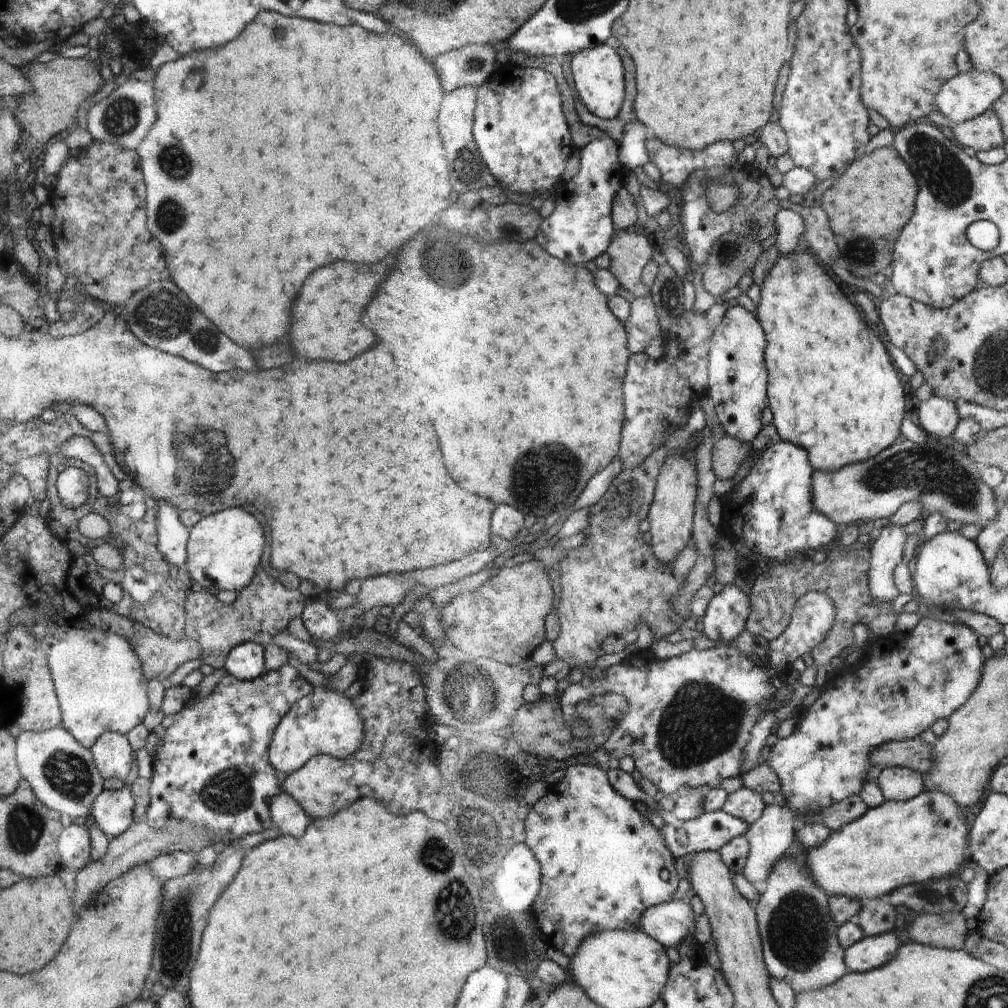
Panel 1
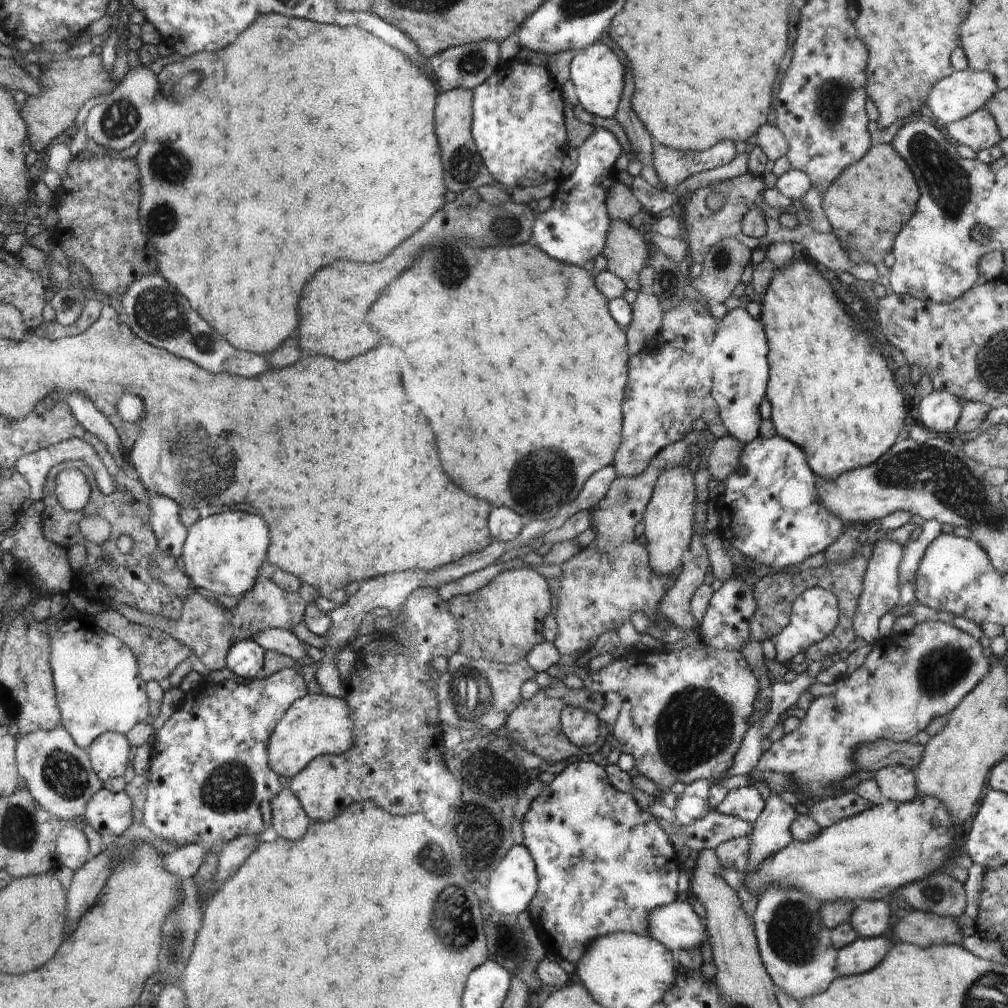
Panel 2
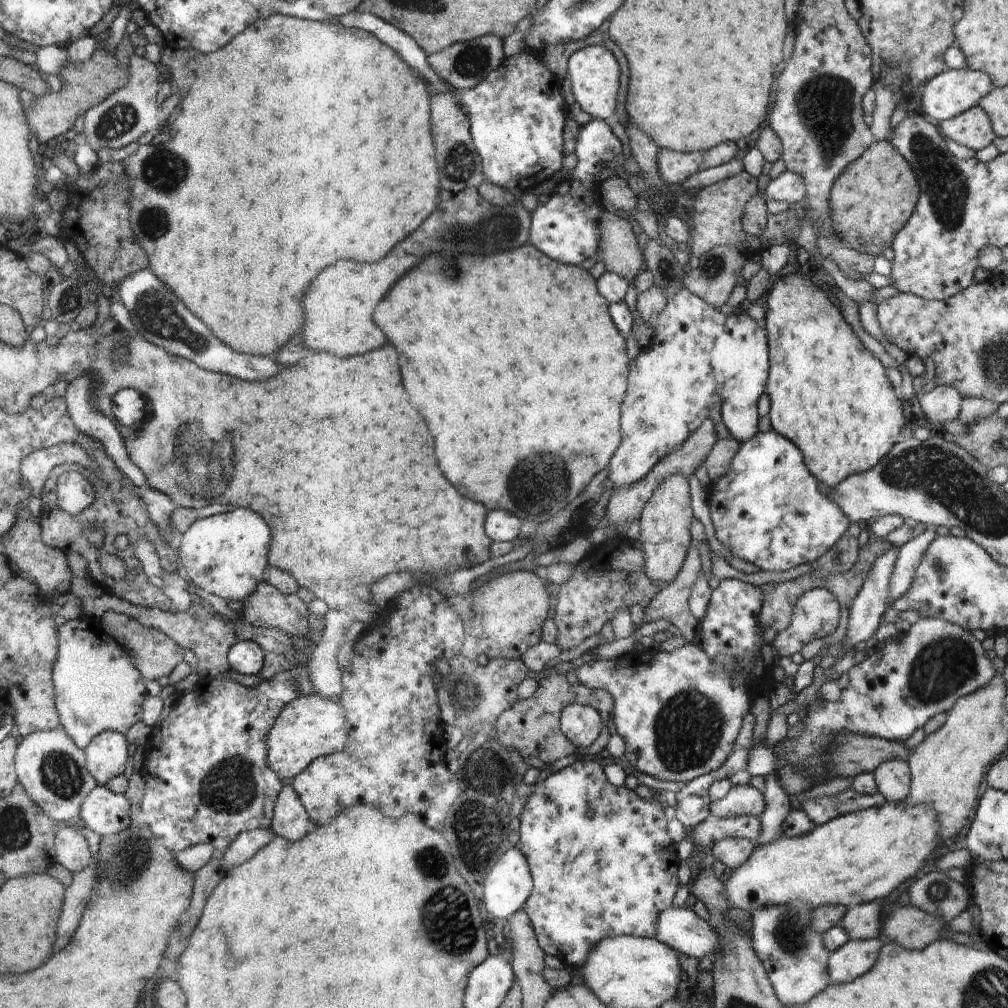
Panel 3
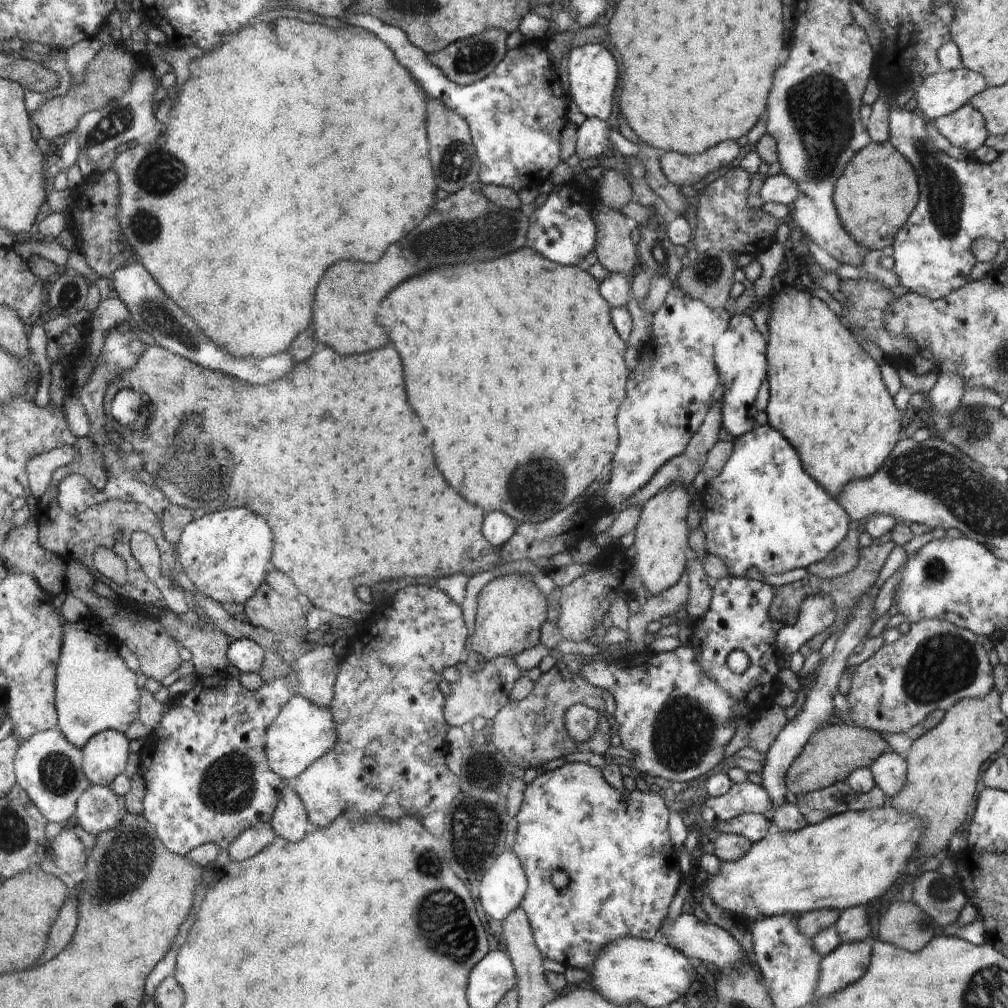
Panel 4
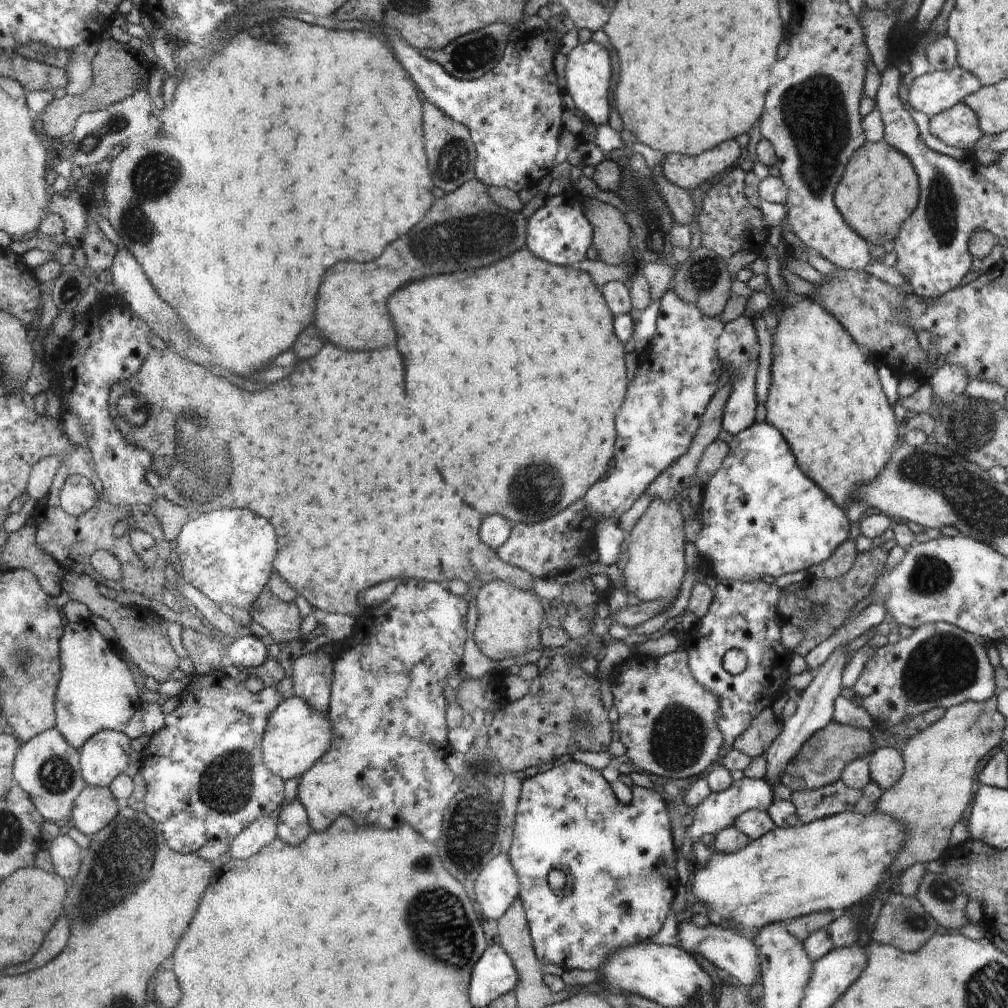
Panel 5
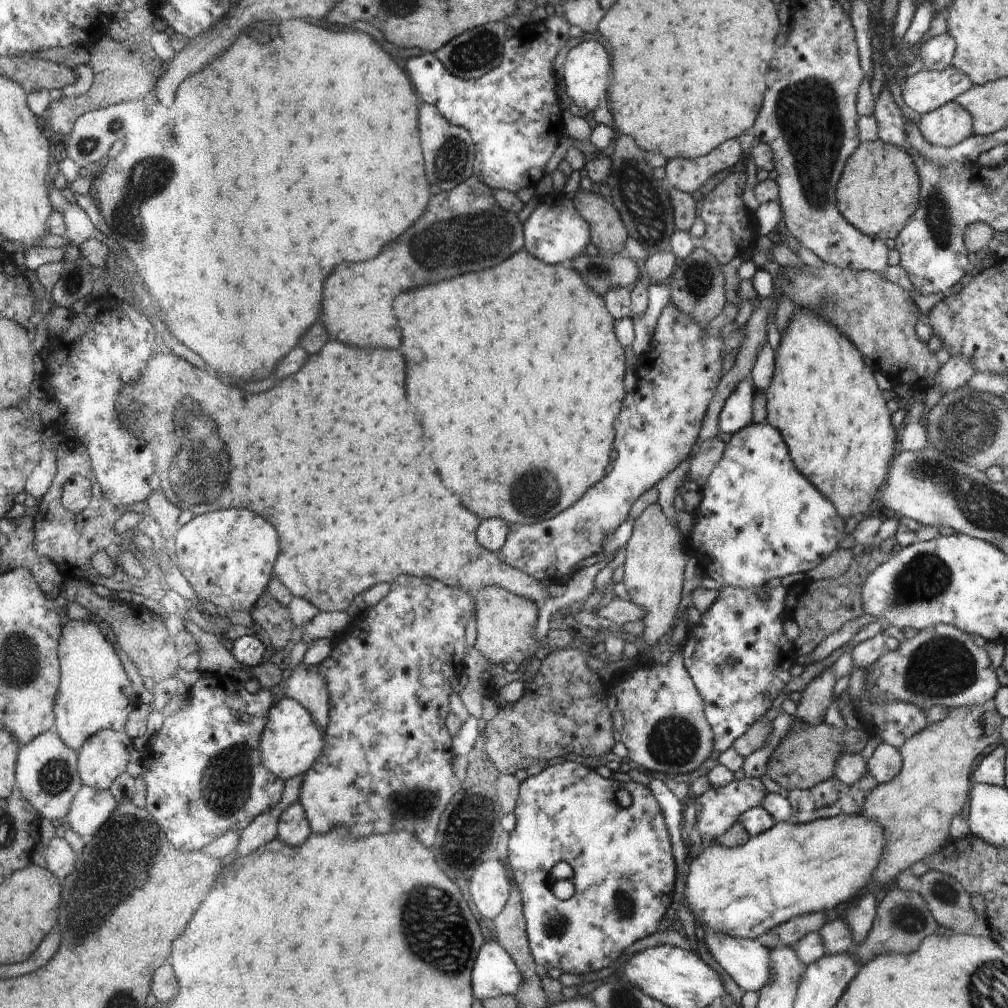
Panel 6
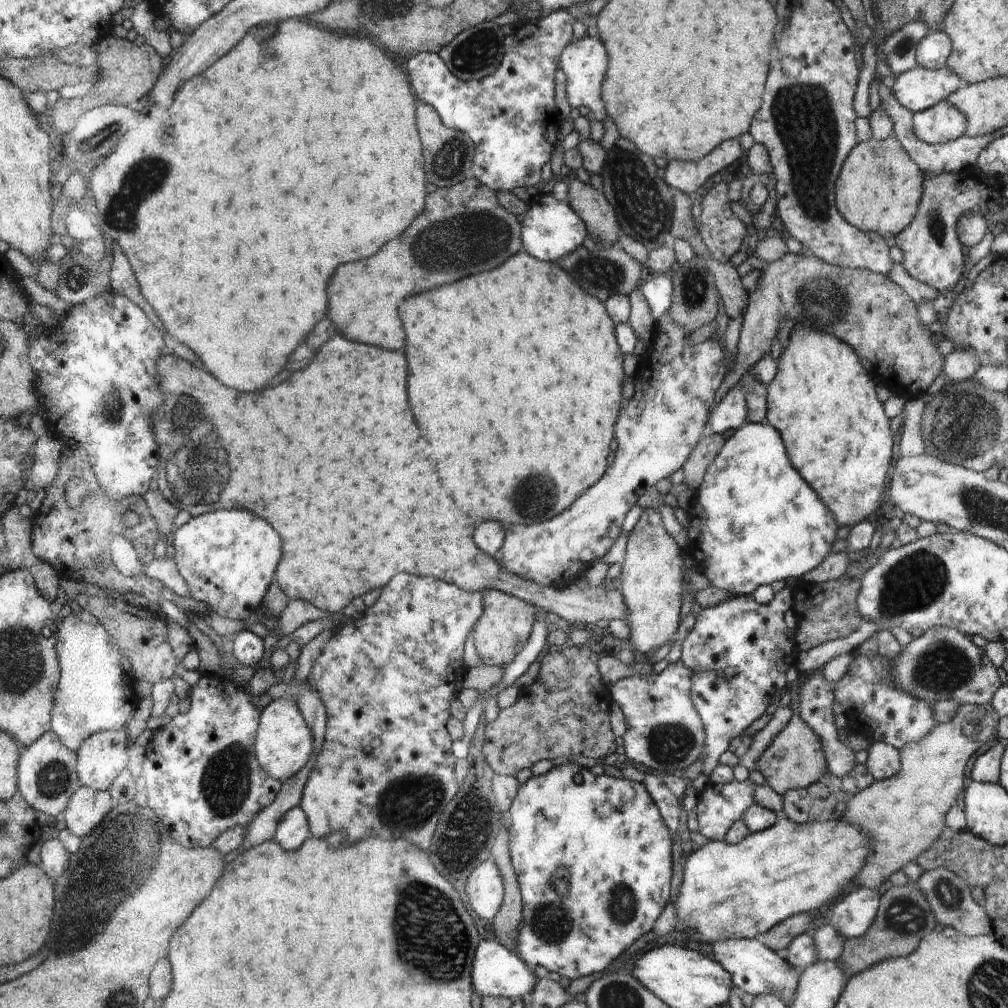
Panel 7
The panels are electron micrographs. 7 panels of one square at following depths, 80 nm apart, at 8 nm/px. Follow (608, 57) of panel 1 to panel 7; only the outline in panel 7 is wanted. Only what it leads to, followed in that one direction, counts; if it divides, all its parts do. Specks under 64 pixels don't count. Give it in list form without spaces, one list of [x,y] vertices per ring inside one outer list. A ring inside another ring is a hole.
[[[582,37],[578,42],[568,44],[560,59],[560,66],[565,72],[567,80],[567,98],[568,102],[574,108],[588,108],[595,116],[594,118],[603,123],[606,120],[605,102],[602,97],[604,76],[608,72],[608,58],[606,58],[606,50],[602,46],[600,40],[596,37]]]

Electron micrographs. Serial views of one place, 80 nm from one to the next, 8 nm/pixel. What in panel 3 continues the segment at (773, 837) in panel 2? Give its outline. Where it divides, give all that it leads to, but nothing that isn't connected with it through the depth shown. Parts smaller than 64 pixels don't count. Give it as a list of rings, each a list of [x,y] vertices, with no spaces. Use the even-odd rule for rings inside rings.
[[[775,772],[765,776],[765,791],[763,792],[766,808],[759,816],[761,827],[756,846],[769,845],[784,836],[783,822],[788,818],[792,808],[787,795],[776,778]]]

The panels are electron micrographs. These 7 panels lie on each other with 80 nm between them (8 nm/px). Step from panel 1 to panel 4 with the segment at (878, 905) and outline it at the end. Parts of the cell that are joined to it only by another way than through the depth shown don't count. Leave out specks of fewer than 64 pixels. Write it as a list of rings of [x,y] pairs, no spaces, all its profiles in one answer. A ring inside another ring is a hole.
[[[867,905],[855,906],[842,911],[834,928],[838,931],[842,943],[860,942],[870,939],[870,923]]]

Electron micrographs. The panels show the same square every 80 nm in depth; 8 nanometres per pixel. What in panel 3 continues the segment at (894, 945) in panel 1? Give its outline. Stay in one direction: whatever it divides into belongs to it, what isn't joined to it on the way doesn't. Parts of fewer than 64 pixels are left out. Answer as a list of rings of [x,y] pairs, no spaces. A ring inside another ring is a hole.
[[[878,938],[850,939],[837,951],[831,952],[827,968],[831,984],[854,980],[871,969],[882,947]]]

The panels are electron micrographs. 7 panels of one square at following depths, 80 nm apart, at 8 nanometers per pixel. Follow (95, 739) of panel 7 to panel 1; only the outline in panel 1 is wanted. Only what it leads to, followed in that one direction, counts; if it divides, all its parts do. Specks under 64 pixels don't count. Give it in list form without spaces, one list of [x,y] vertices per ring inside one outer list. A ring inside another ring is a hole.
[[[108,731],[108,736],[104,736],[104,740],[100,740],[100,744],[96,744],[96,748],[92,748],[95,764],[104,782],[107,779],[125,780],[132,766],[132,748],[128,744],[126,735],[117,733],[116,731]]]

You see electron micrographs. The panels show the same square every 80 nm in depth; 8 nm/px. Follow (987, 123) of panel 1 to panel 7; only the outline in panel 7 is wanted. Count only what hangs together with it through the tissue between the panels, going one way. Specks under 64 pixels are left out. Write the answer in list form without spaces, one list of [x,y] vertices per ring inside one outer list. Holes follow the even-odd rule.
[[[948,101],[913,113],[913,129],[925,143],[947,143],[961,137],[967,129],[967,118]]]

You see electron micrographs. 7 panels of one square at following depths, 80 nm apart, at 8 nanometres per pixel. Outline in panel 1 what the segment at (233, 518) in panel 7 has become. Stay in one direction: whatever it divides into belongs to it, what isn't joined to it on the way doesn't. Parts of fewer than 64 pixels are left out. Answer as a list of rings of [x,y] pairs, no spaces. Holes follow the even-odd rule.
[[[228,507],[202,517],[190,529],[188,560],[184,569],[191,576],[194,588],[213,595],[220,590],[238,593],[254,578],[262,560],[264,544],[266,538],[258,520],[242,507]]]

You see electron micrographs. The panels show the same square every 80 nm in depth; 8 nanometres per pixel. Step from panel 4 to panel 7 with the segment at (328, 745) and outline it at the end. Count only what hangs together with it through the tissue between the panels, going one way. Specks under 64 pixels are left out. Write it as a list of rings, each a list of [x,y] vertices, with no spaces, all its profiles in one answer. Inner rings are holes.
[[[279,696],[264,708],[261,726],[257,732],[256,756],[260,766],[269,775],[279,781],[290,779],[308,764],[315,750],[313,734],[292,698]]]

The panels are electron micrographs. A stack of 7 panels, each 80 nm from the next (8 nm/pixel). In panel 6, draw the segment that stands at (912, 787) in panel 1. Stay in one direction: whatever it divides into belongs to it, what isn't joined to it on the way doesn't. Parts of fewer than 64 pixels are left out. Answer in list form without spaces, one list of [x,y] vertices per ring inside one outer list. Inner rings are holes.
[[[888,743],[880,744],[867,762],[867,772],[875,779],[877,784],[887,783],[899,772],[903,760],[899,749]]]

